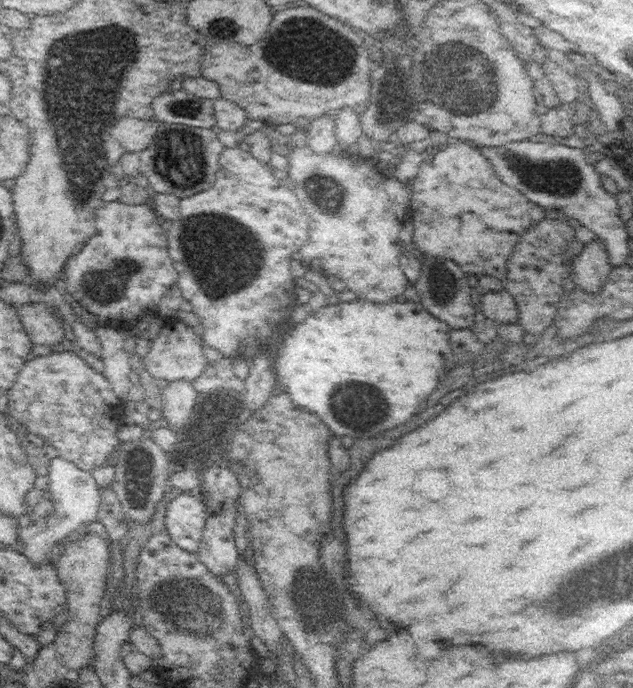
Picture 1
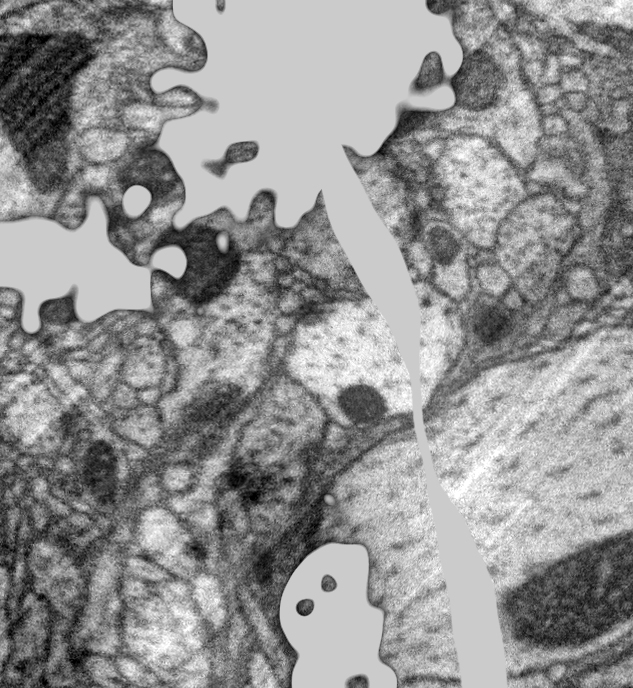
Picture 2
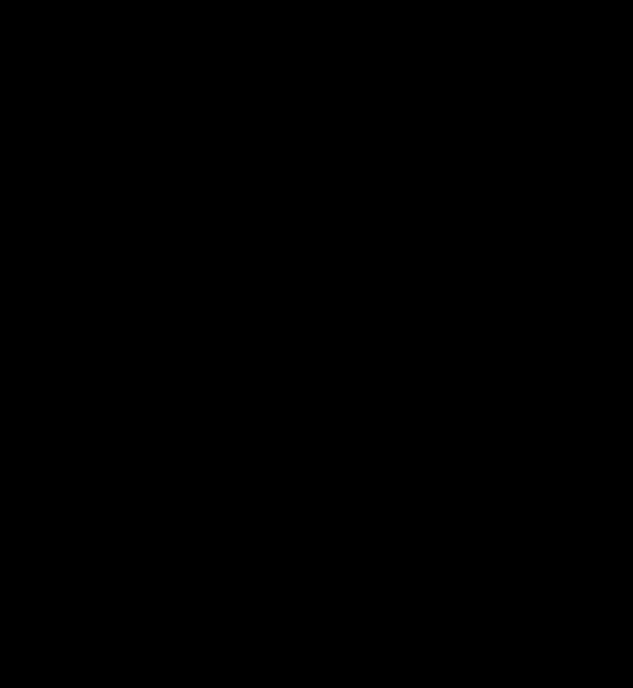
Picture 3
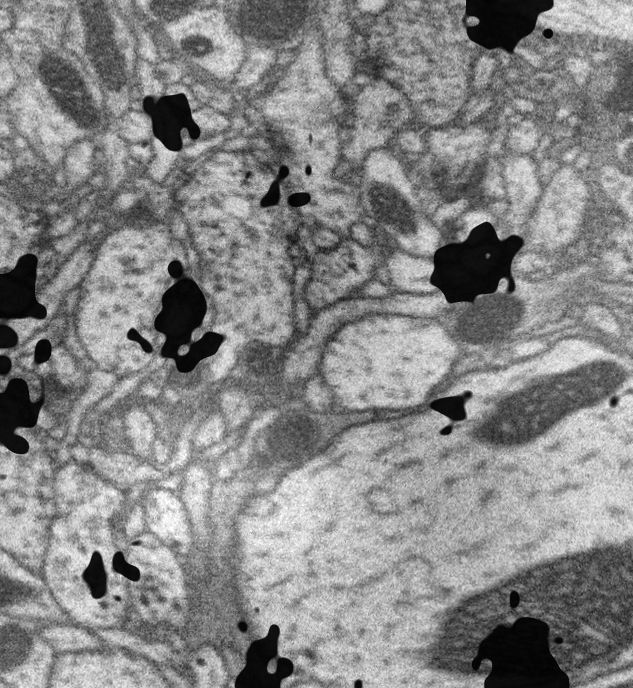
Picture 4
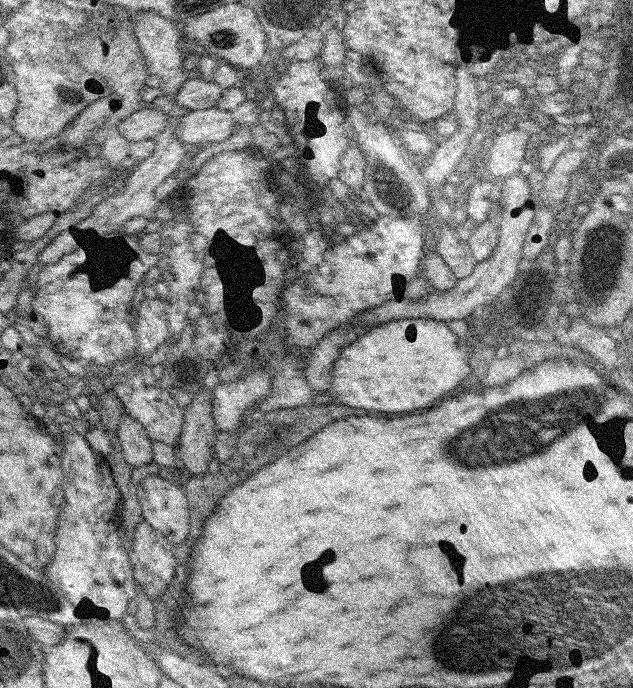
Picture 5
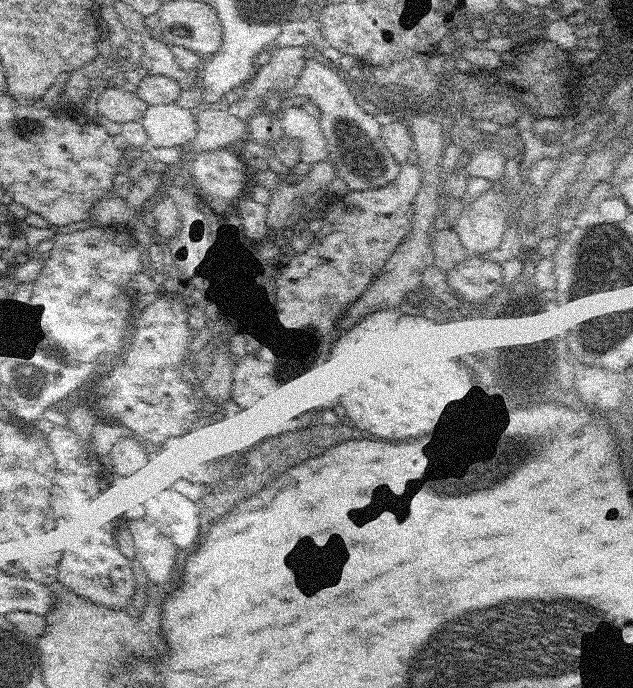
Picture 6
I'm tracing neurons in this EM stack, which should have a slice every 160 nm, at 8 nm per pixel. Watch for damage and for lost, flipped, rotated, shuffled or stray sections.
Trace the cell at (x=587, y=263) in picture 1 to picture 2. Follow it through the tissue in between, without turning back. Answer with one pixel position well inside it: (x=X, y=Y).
(x=581, y=281)

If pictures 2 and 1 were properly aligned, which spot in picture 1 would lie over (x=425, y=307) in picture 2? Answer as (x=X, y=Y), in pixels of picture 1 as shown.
(x=419, y=321)

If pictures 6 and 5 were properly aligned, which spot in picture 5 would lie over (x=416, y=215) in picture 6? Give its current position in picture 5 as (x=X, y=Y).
(x=434, y=228)

